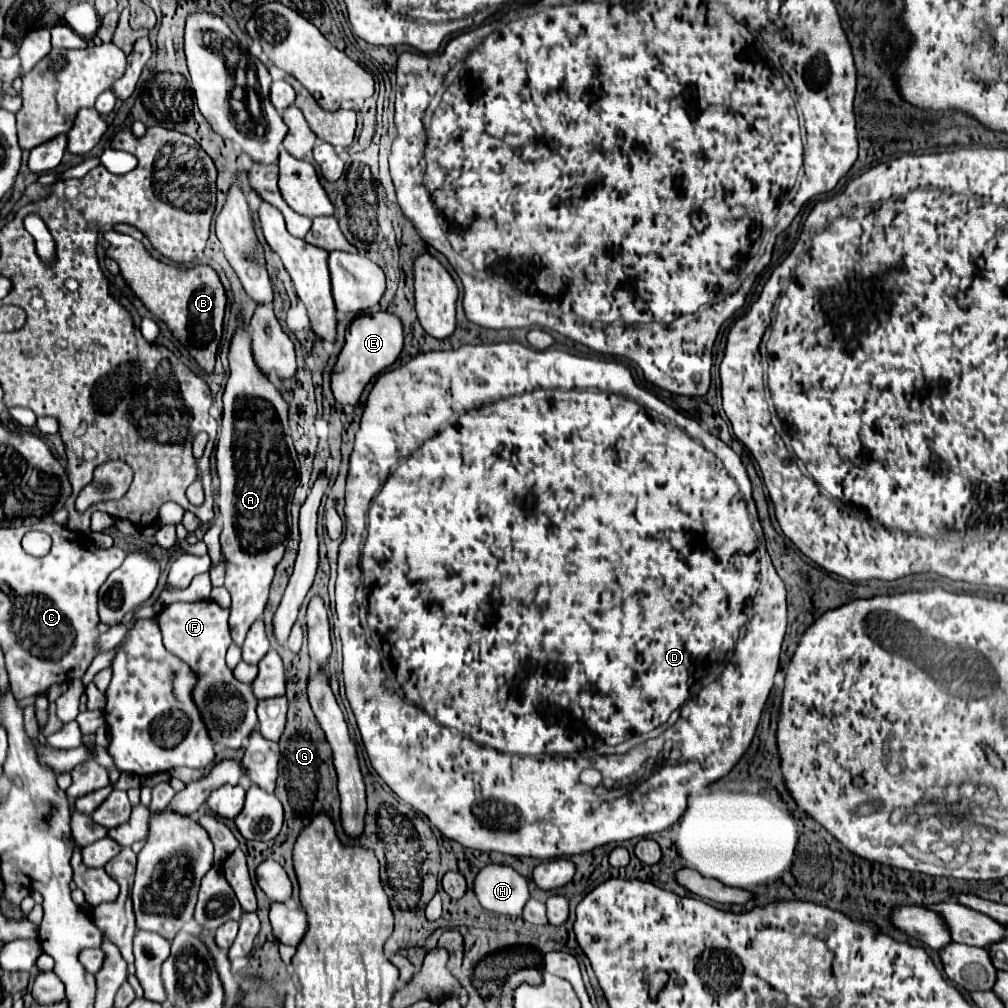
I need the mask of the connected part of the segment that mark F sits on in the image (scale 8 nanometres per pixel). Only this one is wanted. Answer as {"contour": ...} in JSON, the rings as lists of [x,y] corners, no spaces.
{"contour":[[[199,600],[191,604],[179,604],[177,608],[165,608],[157,614],[157,622],[163,632],[165,648],[187,662],[199,676],[193,690],[193,700],[201,710],[207,730],[213,742],[221,742],[229,748],[241,748],[243,740],[257,728],[255,696],[251,688],[235,680],[233,672],[225,666],[225,652],[231,644],[229,636],[229,610],[221,608],[213,600]]]}

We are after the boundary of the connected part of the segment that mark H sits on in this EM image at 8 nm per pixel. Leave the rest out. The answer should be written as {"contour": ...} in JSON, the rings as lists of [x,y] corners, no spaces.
{"contour":[[[487,864],[475,876],[473,892],[479,904],[489,912],[507,916],[521,916],[521,910],[529,898],[527,880],[503,864]]]}

